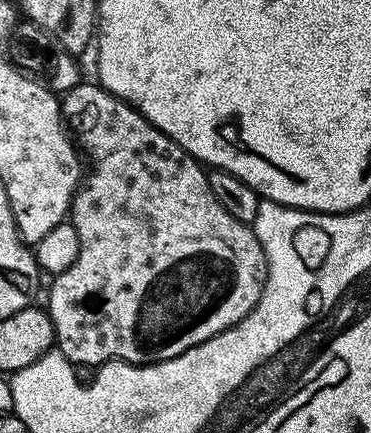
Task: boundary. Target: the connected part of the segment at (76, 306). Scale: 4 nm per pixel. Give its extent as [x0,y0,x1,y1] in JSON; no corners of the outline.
[46,81,268,369]

